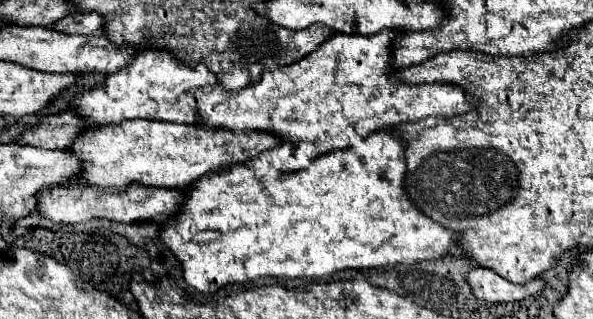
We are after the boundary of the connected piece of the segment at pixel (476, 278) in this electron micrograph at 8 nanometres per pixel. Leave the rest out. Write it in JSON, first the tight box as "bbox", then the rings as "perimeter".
{"bbox":[467,266,545,302],"perimeter":[[[481,266],[467,274],[467,282],[471,284],[473,294],[485,302],[515,302],[527,296],[537,296],[541,288],[545,288],[543,278],[529,280],[527,284],[513,284],[503,276],[497,276],[497,272]]]}

